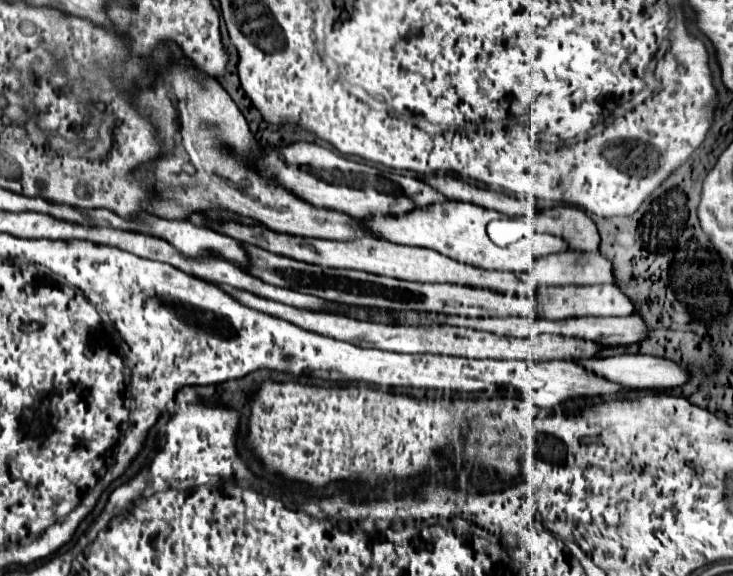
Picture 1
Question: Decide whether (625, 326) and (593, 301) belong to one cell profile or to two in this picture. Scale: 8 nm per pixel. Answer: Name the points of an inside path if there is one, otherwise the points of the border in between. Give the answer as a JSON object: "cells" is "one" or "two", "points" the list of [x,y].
{"cells":"two","points":[[560,319],[589,316],[625,317],[634,314]]}

